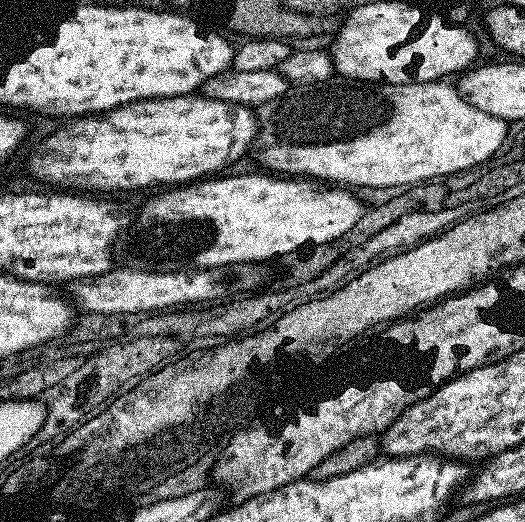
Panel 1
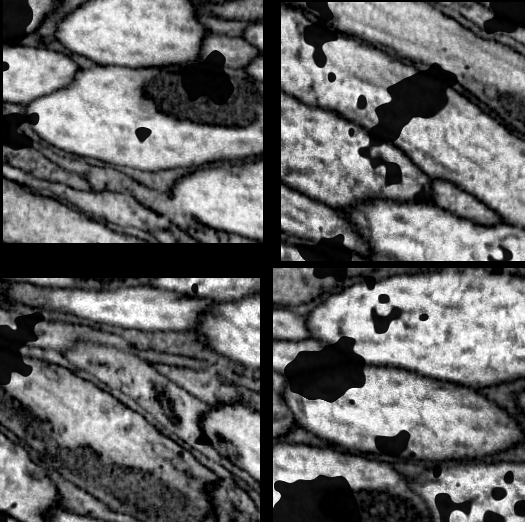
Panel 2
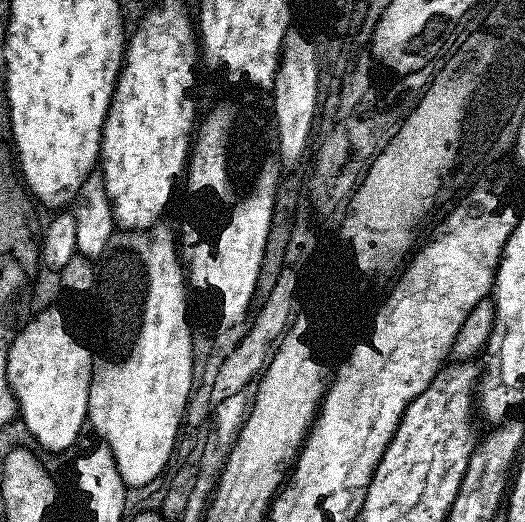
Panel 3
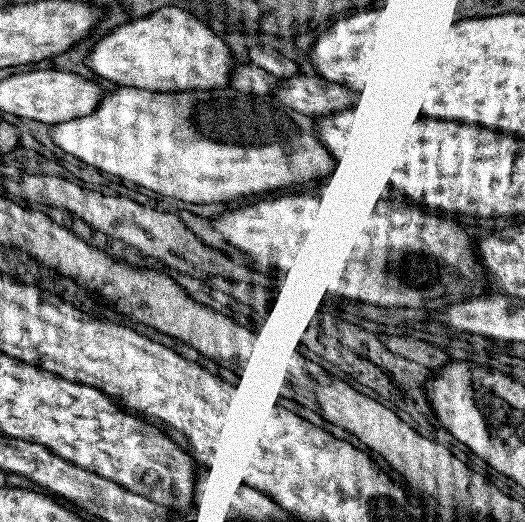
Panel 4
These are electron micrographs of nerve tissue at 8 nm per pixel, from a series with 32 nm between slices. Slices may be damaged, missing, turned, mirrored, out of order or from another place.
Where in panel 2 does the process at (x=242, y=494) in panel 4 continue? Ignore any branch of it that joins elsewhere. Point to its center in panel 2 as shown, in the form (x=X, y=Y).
(x=464, y=205)

